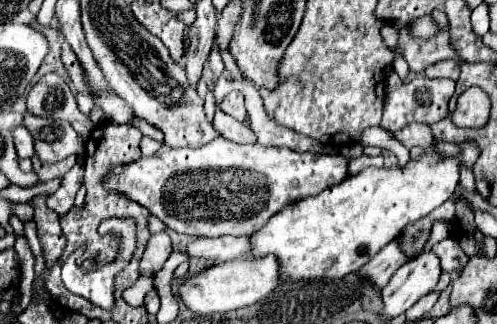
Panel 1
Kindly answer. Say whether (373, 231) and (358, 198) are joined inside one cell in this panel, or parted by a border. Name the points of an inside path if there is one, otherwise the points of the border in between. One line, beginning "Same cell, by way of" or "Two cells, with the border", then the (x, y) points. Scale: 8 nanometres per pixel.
Same cell, by way of (362, 216)

